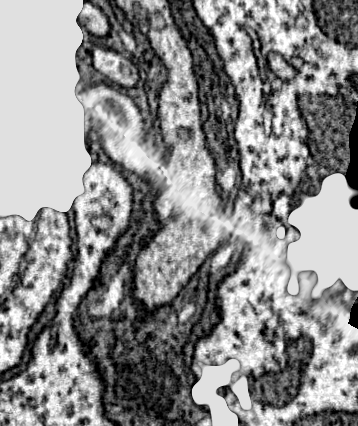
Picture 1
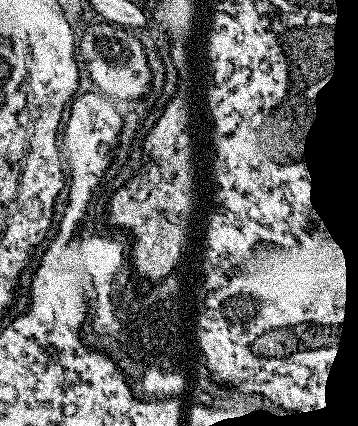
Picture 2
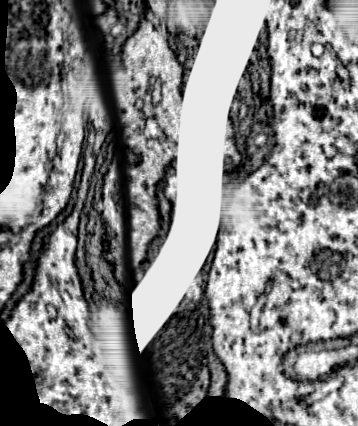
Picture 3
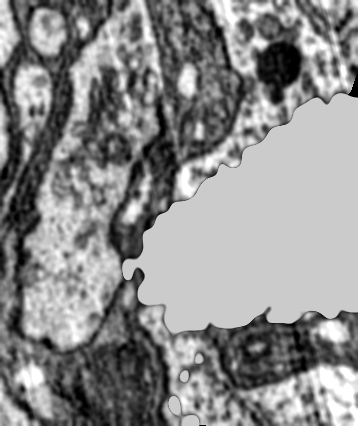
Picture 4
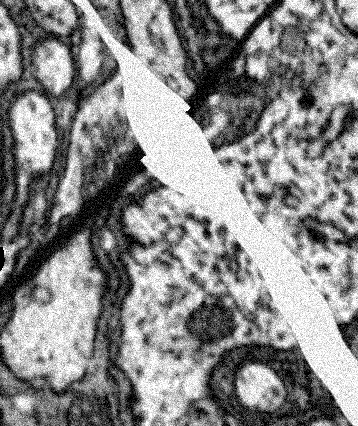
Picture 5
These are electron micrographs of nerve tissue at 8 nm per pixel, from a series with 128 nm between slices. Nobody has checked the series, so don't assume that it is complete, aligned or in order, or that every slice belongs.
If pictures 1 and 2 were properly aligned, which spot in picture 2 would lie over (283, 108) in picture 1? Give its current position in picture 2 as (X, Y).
(242, 36)

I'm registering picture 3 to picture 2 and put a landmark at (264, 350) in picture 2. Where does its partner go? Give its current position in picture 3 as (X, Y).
(317, 364)

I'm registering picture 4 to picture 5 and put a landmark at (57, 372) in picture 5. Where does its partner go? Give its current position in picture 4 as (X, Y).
(50, 357)

